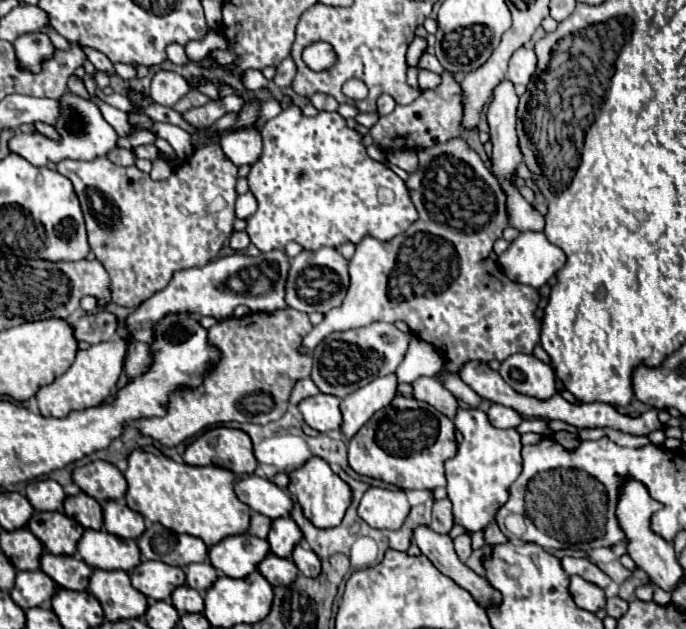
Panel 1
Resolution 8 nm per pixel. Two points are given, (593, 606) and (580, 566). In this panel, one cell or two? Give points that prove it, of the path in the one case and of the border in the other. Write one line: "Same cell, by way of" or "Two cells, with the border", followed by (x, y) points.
Two cells, with the border (568, 576), (581, 576), (587, 582), (592, 582), (604, 590)

